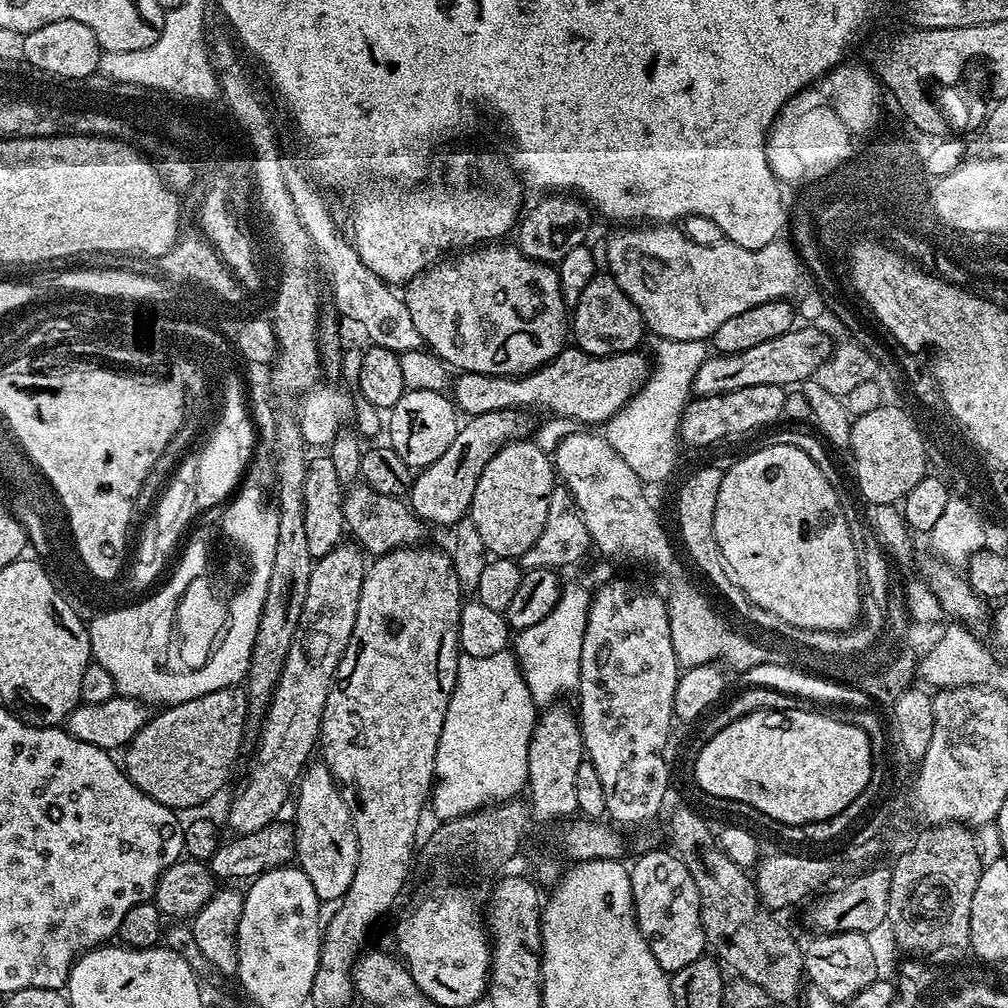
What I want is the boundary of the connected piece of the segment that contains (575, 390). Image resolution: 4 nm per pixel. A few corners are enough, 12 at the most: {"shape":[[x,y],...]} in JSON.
{"shape":[[568,346],[519,378],[461,371],[468,416],[549,408],[604,426],[647,382],[633,350],[592,356]]}

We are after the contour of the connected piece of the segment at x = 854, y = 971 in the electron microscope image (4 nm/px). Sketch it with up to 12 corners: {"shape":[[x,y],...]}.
{"shape":[[863,932],[820,934],[804,976],[837,1006],[878,979]]}

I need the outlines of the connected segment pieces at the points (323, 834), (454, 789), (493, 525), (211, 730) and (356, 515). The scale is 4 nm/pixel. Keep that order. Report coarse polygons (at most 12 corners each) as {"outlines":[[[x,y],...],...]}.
{"outlines":[[[322,762],[294,792],[294,856],[321,902],[356,869],[352,812]],[[511,651],[461,655],[440,822],[519,797],[538,705]],[[507,444],[470,515],[487,551],[519,558],[546,526],[549,453]],[[233,686],[173,704],[122,767],[173,810],[216,796],[250,723]],[[345,489],[343,520],[373,557],[419,545],[426,526],[401,497]]]}

